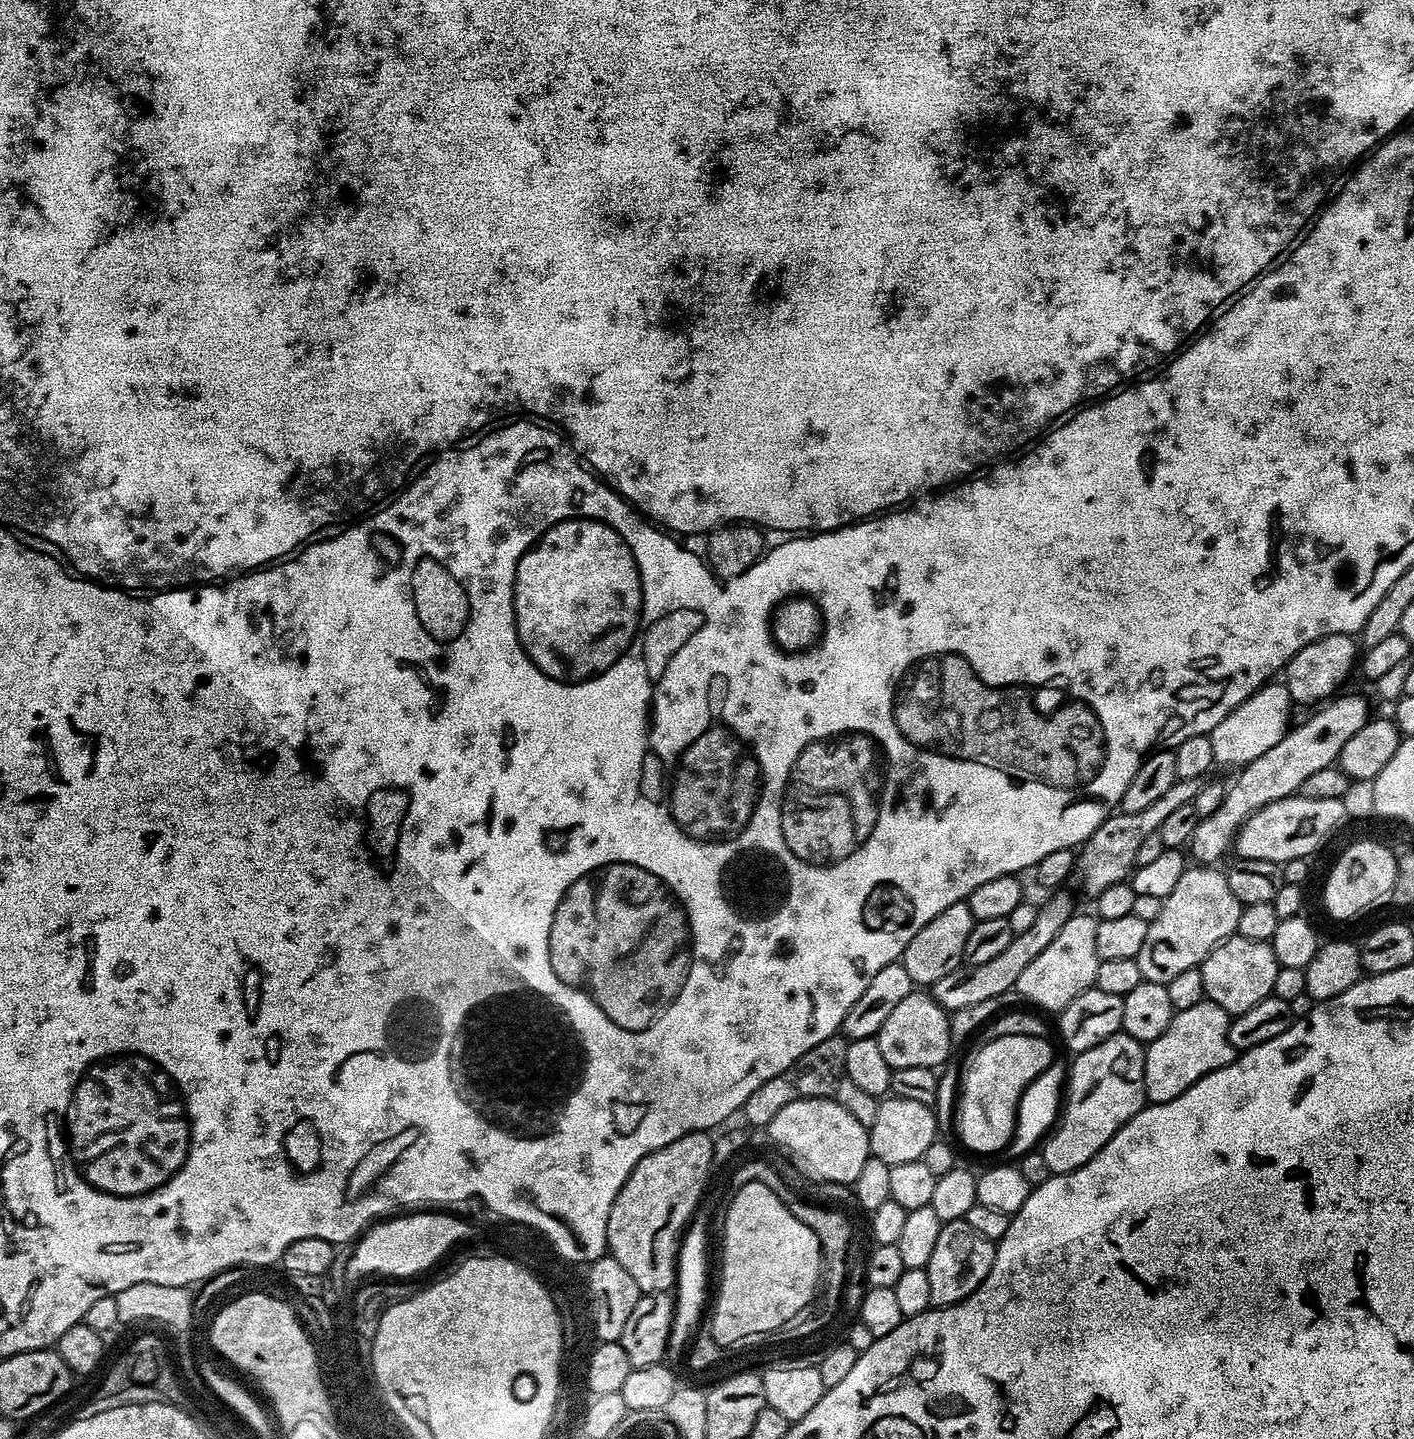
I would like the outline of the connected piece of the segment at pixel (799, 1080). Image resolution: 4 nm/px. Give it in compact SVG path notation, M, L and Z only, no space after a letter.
M837 1034L806 1050L806 1054L802 1054L802 1058L794 1062L794 1066L782 1070L782 1074L774 1074L770 1082L762 1082L762 1086L758 1086L758 1090L754 1090L754 1094L746 1098L742 1109L743 1123L753 1129L756 1127L764 1130L767 1129L770 1118L774 1118L774 1114L778 1114L778 1110L782 1110L782 1106L787 1106L789 1102L798 1102L802 1098L826 1098L838 1102L842 1110L850 1110L850 1114L854 1114L854 1118L858 1118L864 1128L872 1128L878 1114L878 1100L877 1097L866 1094L866 1090L859 1088L850 1079L850 1074L846 1074L847 1049L848 1040Z

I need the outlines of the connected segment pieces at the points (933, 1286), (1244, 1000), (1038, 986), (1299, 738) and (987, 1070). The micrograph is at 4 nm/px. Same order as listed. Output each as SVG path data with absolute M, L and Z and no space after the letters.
M949 1220L941 1227L934 1254L930 1254L928 1277L930 1298L937 1308L945 1308L966 1299L990 1274L990 1266L996 1257L996 1244L982 1238L965 1220Z
M1234 935L1223 940L1219 946L1213 950L1207 958L1200 963L1200 973L1202 974L1202 986L1207 999L1213 1000L1222 1010L1226 1010L1229 1017L1242 1014L1250 1010L1250 1006L1258 1006L1266 997L1272 995L1274 977L1278 974L1280 964L1276 960L1276 955L1269 942L1250 942L1250 938L1242 938Z
M1074 914L1066 926L1058 930L1054 942L1050 942L1050 946L1046 946L1046 950L1042 950L1042 954L1038 954L1038 958L1034 958L1026 970L1022 970L1014 989L1017 997L1021 1001L1029 1000L1033 1009L1044 1014L1063 1012L1070 1002L1074 1002L1074 998L1078 998L1078 994L1095 985L1101 962L1098 958L1097 935L1098 920L1095 915Z
M1337 695L1334 699L1317 707L1309 720L1300 725L1289 727L1288 732L1278 742L1278 746L1270 746L1266 754L1254 758L1254 762L1245 764L1235 773L1236 781L1227 785L1222 806L1214 810L1214 814L1203 817L1197 823L1190 841L1192 856L1197 865L1216 866L1227 852L1233 851L1236 843L1236 832L1246 820L1254 815L1262 806L1270 802L1278 802L1287 796L1299 793L1302 782L1310 778L1310 774L1318 770L1333 767L1339 761L1342 746L1366 726L1370 718L1368 700L1364 696Z
M1006 1034L1002 1038L984 1040L981 1048L968 1060L964 1081L960 1084L960 1140L972 1152L1003 1153L1013 1138L1019 1100L1039 1075L1053 1064L1051 1039L1030 1038L1030 1034Z

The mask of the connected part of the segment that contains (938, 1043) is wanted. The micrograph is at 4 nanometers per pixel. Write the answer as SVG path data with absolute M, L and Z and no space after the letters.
M914 990L902 998L902 1003L891 1012L890 1018L882 1022L882 1030L878 1034L886 1062L893 1070L910 1066L939 1069L938 1066L947 1058L948 1051L953 1051L954 1048L948 1018L949 1013L927 991Z

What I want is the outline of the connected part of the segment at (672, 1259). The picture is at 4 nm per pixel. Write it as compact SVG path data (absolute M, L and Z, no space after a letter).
M691 1132L654 1150L649 1156L637 1162L630 1178L626 1178L622 1190L618 1190L614 1206L610 1206L607 1251L618 1262L622 1262L622 1267L630 1273L630 1278L638 1282L641 1293L668 1292L676 1284L677 1252L682 1233L697 1211L696 1203L704 1192L708 1171L714 1168L713 1143L713 1137L708 1132Z

